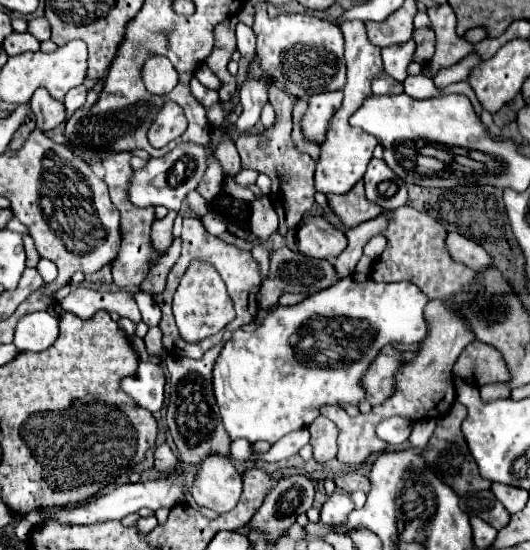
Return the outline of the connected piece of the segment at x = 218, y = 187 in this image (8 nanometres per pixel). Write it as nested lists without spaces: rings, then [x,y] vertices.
[[[207,152],[207,170],[203,174],[203,178],[197,186],[197,192],[205,198],[211,200],[213,196],[217,196],[223,190],[223,166],[215,160],[215,156],[211,152]]]

